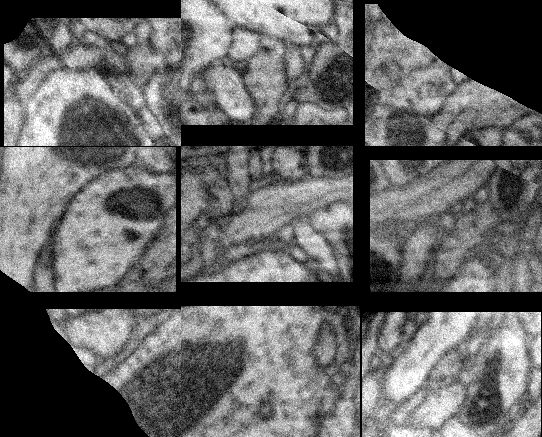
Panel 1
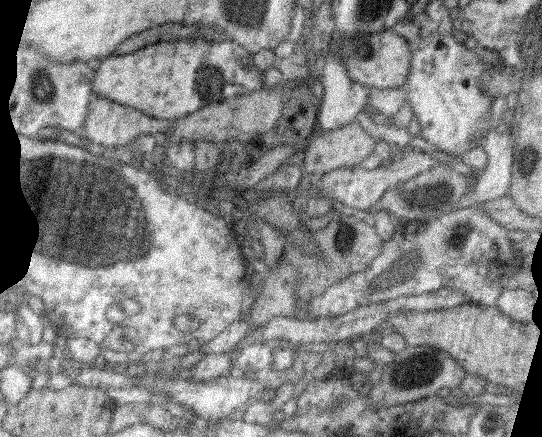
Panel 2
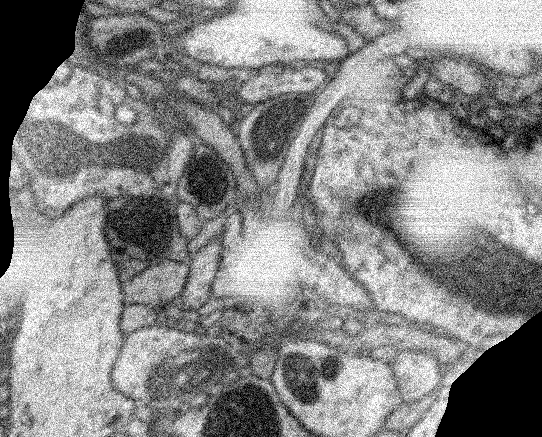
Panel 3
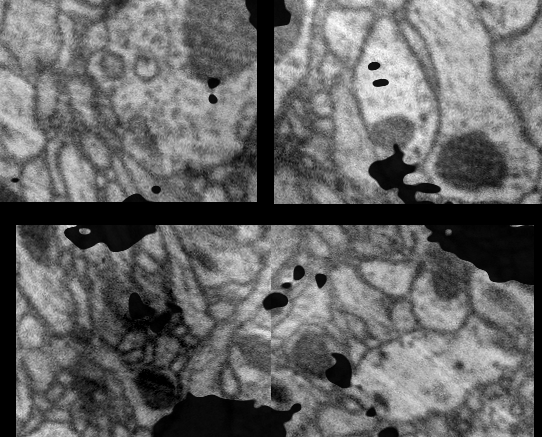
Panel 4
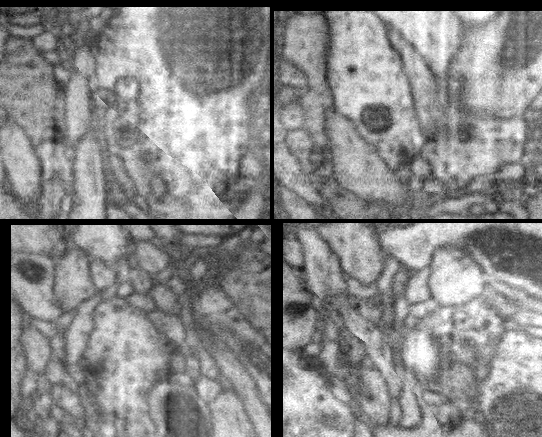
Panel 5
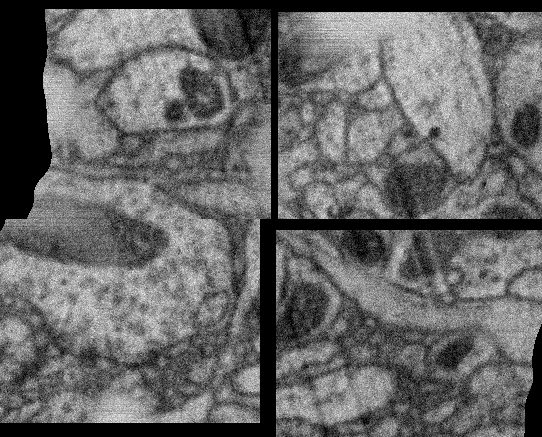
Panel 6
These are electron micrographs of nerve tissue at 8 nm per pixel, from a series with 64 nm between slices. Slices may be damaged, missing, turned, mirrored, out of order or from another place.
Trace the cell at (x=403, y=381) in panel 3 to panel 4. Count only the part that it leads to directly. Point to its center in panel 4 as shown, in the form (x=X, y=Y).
(x=346, y=30)

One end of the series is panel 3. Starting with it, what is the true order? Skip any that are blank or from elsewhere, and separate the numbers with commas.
3, 6, 1, 4, 2, 5

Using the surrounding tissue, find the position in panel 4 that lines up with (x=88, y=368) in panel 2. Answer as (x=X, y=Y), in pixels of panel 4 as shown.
(x=80, y=42)

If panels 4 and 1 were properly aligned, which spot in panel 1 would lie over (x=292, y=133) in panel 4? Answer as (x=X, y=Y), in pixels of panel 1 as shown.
(x=229, y=247)

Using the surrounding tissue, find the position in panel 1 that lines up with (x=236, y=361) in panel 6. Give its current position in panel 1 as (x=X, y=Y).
(x=382, y=371)

